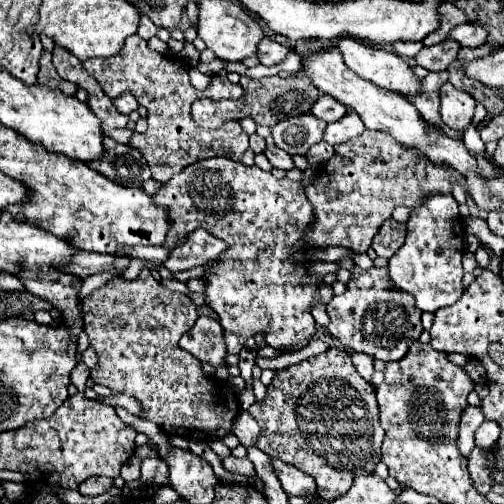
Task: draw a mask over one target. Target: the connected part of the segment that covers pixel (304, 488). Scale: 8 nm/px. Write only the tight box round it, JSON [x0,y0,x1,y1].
[272,459,316,495]

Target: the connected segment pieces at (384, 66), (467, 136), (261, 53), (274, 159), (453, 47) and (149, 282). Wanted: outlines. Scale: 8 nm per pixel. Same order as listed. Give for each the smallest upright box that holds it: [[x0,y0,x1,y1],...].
[[338,37,422,95],[464,125,484,153],[256,37,290,65],[264,147,296,171],[414,37,460,71],[82,269,238,441]]

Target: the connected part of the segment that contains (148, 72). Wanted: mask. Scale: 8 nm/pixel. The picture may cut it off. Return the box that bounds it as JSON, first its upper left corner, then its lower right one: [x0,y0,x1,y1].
[82,35,254,183]

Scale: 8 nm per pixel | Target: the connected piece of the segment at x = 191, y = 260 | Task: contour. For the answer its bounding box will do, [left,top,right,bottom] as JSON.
[164,229,228,273]

